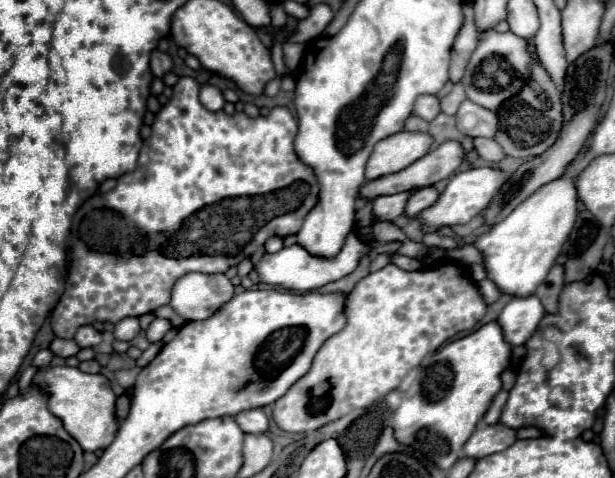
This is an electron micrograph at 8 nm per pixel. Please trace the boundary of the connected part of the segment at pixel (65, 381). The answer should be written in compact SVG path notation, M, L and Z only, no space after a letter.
M49 366L37 370L31 384L47 398L49 412L63 422L63 428L79 442L85 452L95 452L97 448L107 448L117 430L119 420L115 418L115 394L109 380L101 374L85 374L71 366Z

